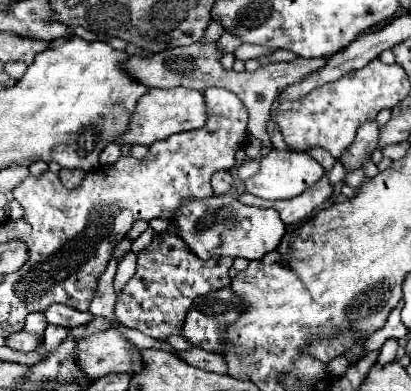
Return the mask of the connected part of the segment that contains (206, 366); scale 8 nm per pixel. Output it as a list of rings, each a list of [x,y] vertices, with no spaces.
[[[192,347],[192,349],[188,349],[188,351],[178,351],[178,355],[180,355],[186,363],[190,363],[190,365],[194,365],[194,367],[200,367],[200,369],[204,369],[204,371],[226,373],[226,369],[228,369],[228,365],[226,365],[226,361],[224,361],[222,355],[208,353],[208,351],[204,351],[204,349]]]

